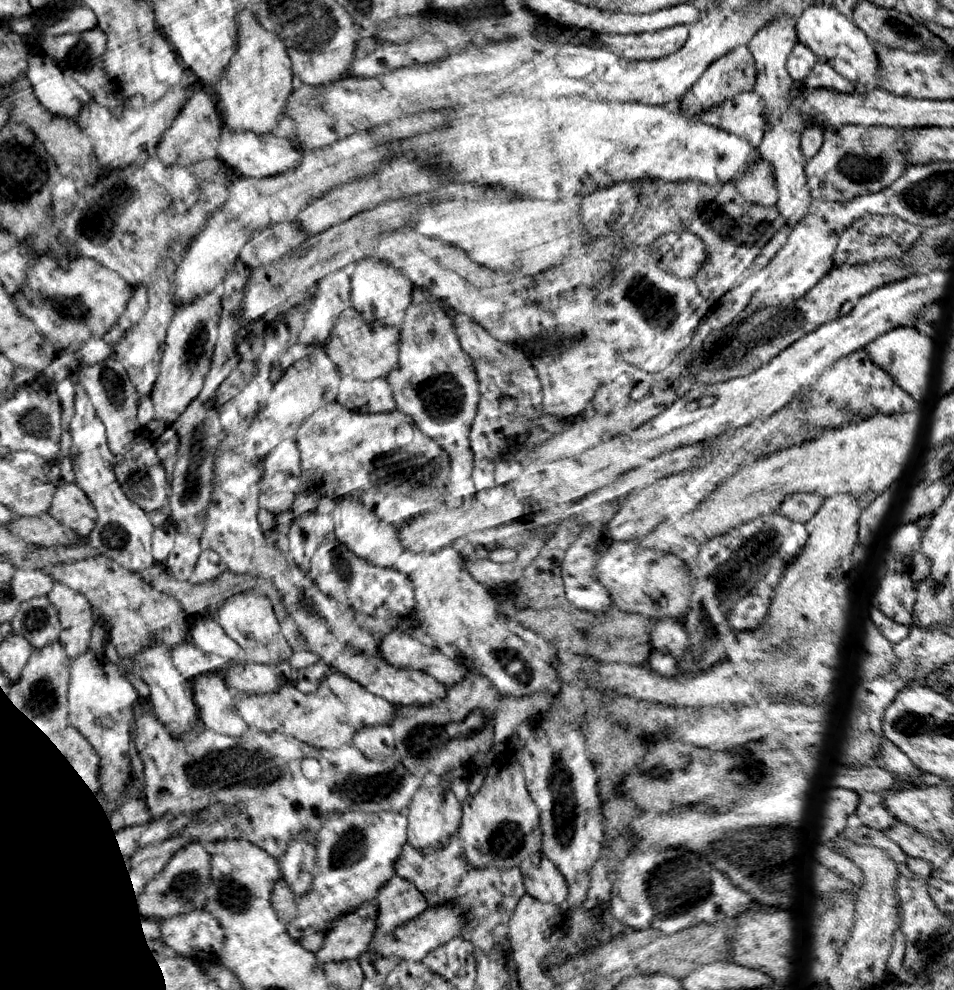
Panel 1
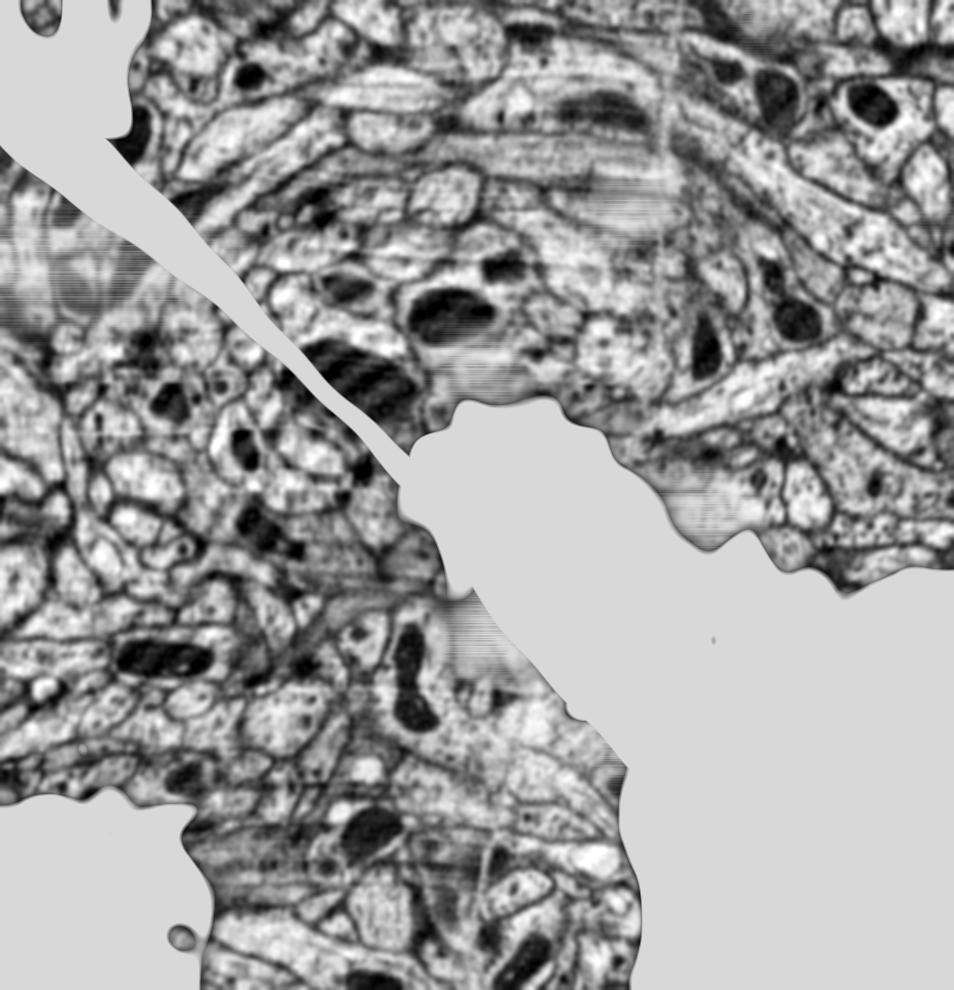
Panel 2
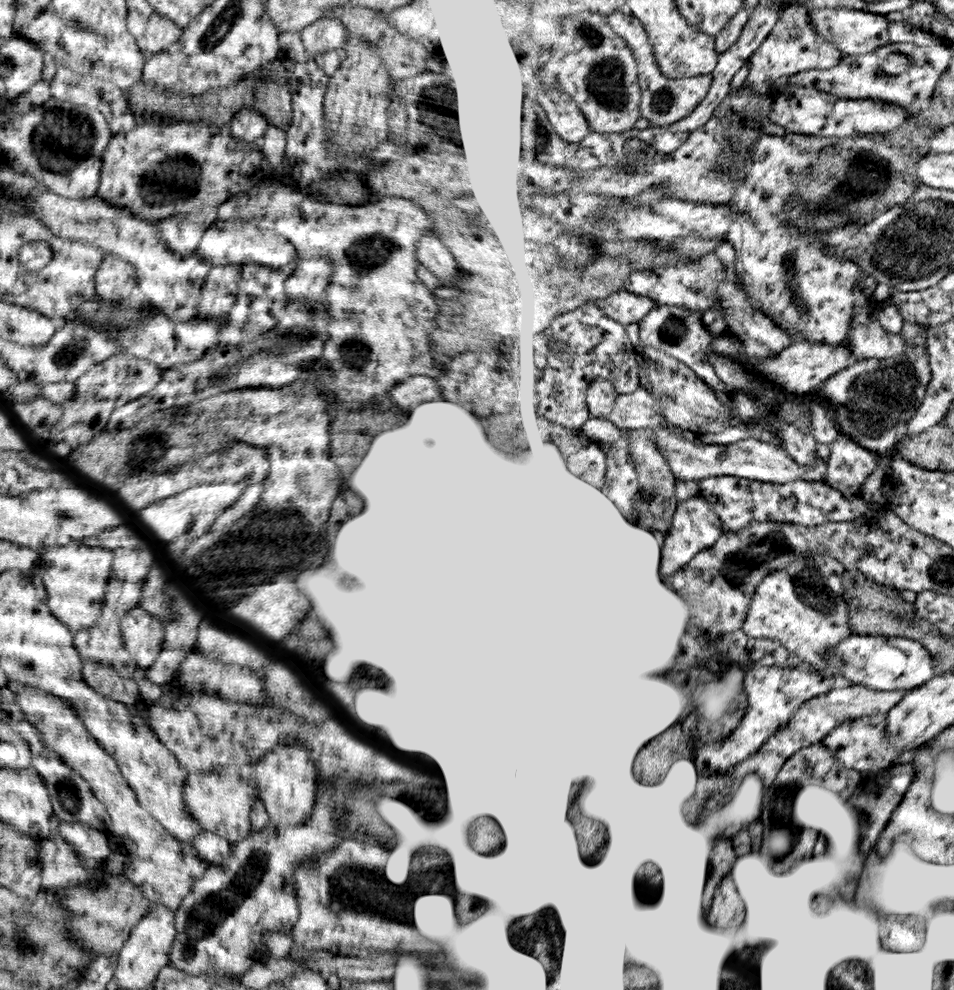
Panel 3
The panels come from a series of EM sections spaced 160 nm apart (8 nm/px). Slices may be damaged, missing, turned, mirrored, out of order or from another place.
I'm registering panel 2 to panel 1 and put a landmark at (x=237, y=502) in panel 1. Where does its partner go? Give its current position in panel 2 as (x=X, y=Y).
(x=156, y=339)

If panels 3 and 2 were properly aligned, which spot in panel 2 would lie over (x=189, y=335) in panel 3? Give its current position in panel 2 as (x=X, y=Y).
(x=270, y=633)

